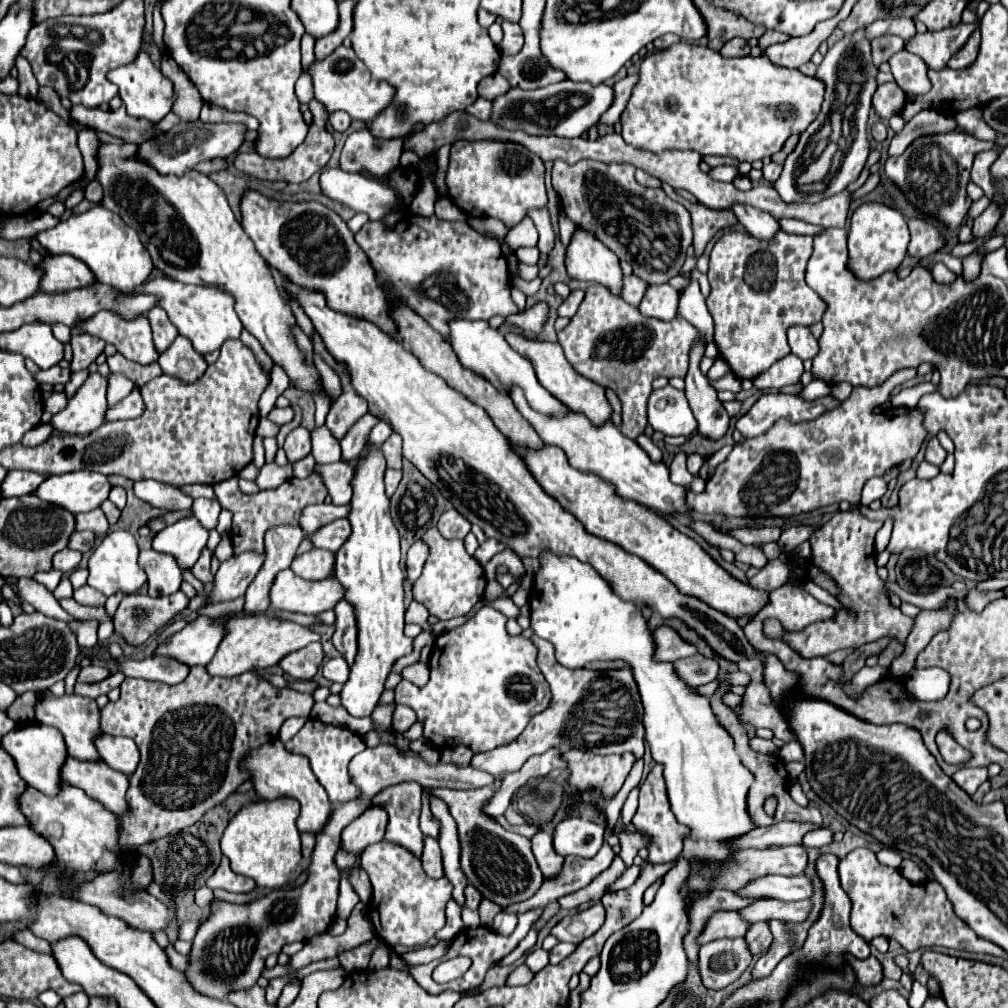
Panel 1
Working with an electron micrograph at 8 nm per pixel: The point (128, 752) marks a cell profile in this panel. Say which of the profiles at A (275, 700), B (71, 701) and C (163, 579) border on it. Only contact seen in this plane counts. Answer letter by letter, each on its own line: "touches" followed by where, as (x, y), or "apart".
A: touches (134, 743)
B: touches (96, 746)
C: apart

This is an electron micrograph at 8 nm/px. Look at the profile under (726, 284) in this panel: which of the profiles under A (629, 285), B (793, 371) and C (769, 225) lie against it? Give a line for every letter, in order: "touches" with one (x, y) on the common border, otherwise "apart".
A: apart
B: touches (770, 366)
C: touches (758, 238)

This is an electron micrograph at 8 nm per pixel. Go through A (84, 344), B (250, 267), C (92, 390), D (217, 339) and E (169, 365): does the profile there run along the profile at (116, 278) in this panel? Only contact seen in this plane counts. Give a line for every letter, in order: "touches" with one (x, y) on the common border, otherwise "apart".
A: apart
B: touches (133, 230)
C: apart
D: touches (137, 285)
E: apart

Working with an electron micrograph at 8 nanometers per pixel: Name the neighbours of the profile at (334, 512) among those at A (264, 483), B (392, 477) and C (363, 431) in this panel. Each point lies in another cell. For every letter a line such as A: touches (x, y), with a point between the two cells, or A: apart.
A: apart
B: apart
C: apart

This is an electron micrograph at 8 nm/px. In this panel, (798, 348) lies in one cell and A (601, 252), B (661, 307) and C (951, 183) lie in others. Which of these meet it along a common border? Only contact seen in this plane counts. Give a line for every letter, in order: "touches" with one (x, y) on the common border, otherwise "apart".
A: apart
B: apart
C: apart

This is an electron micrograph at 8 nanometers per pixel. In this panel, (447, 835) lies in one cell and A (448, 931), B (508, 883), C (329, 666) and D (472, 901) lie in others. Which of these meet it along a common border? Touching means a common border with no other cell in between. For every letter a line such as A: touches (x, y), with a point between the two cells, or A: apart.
A: touches (456, 902)
B: touches (457, 833)
C: apart
D: touches (464, 894)

